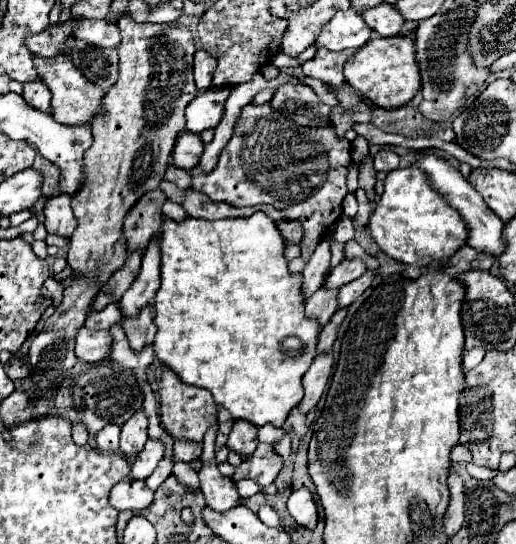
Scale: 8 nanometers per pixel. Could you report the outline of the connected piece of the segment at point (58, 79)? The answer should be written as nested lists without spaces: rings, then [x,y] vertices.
[[[60,54],[56,60],[44,60],[34,56],[36,70],[52,92],[52,116],[60,124],[76,126],[76,124],[92,124],[96,112],[100,112],[100,100],[104,98],[104,90],[84,78],[84,74],[72,64],[66,54]]]

